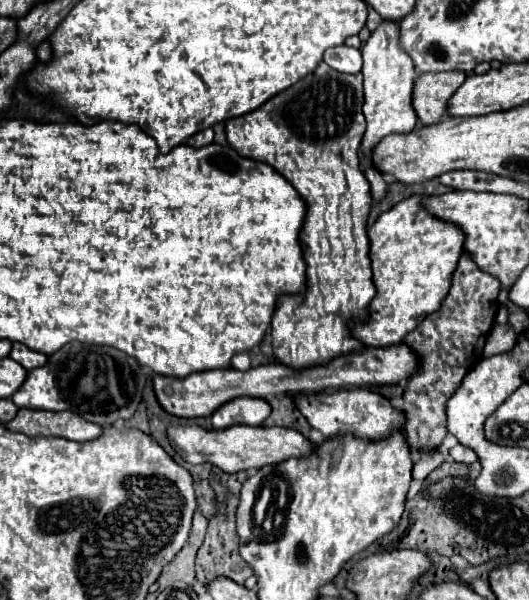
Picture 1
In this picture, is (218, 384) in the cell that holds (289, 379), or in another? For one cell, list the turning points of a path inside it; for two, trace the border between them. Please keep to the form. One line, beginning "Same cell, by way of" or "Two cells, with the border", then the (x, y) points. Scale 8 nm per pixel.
Same cell, by way of (252, 389)

